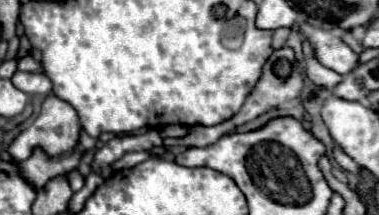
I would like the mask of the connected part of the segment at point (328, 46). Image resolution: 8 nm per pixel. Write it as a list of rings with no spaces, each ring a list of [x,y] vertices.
[[[305,23],[299,25],[299,31],[311,41],[311,45],[315,49],[315,57],[323,67],[333,69],[339,75],[347,75],[359,65],[359,55],[353,53],[333,33],[323,31],[323,29],[313,29],[313,27],[305,25]]]

